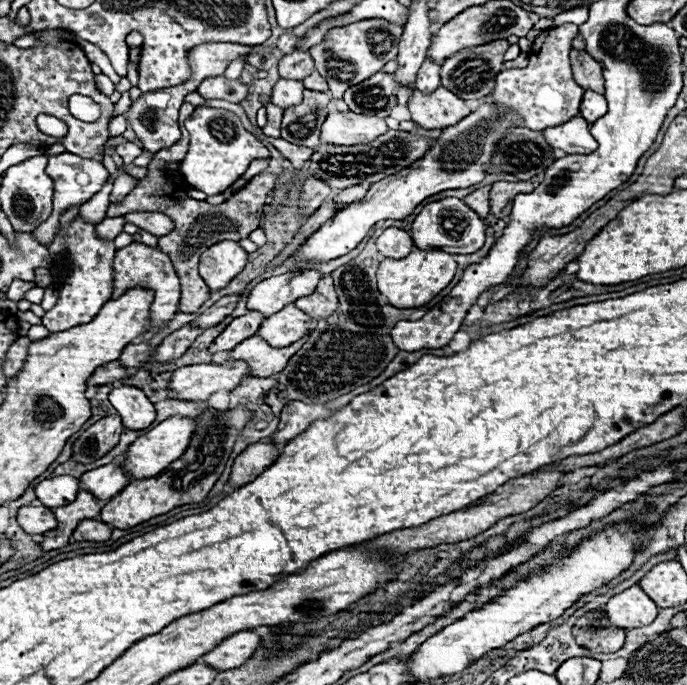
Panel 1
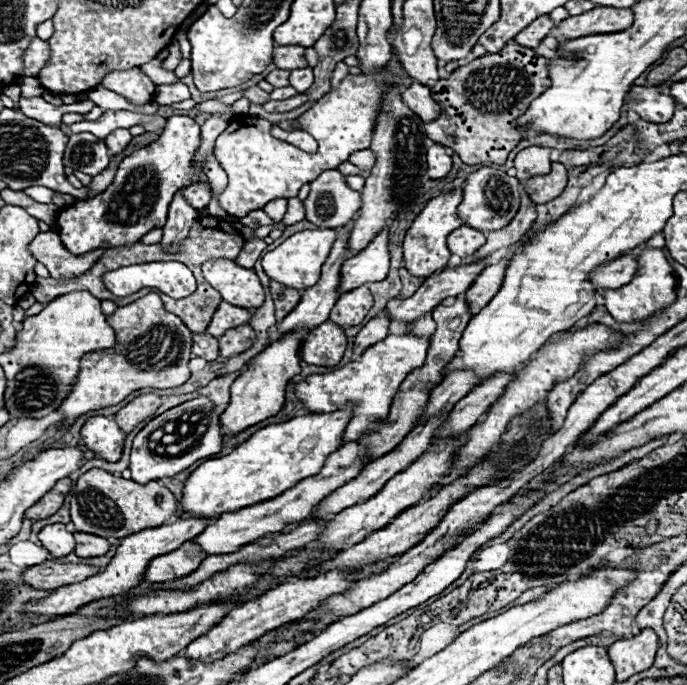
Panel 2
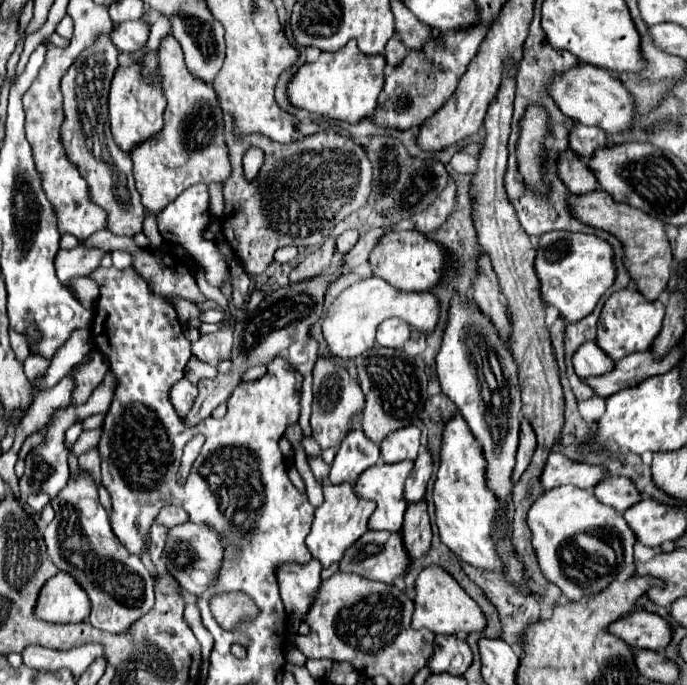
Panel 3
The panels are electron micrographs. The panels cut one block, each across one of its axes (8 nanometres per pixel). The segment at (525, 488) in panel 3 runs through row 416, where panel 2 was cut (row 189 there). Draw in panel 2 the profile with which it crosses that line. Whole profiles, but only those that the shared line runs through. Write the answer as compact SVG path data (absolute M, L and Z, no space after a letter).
M554 162L550 174L534 176L526 182L526 192L534 204L546 204L564 192L566 182L568 182L566 166L560 162Z

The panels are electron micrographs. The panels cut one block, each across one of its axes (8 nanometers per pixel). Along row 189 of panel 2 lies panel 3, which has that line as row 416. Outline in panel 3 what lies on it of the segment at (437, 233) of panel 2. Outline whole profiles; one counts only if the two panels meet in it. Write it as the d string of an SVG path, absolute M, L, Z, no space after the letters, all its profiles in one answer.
M458 414L454 416L444 430L442 438L442 452L440 452L440 468L434 482L434 504L436 504L436 524L440 530L442 542L466 564L490 570L490 572L502 572L502 558L494 554L494 522L498 518L498 512L502 512L502 506L498 498L494 498L494 492L486 486L486 458L482 454L482 448L478 446L478 440L466 426L466 420Z

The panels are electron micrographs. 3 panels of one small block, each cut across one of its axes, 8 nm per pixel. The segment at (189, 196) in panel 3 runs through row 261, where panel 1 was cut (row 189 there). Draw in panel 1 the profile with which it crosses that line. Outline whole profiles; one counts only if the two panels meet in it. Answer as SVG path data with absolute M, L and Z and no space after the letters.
M200 106L186 120L186 126L190 132L190 150L180 162L178 172L192 188L206 192L208 196L220 194L232 186L248 170L252 160L270 156L268 148L254 134L246 132L240 118L228 110Z

